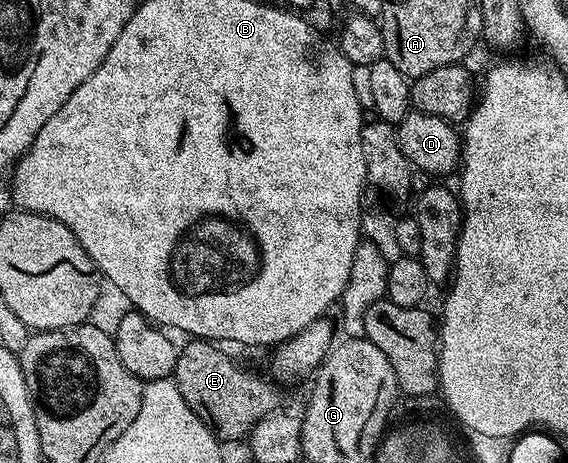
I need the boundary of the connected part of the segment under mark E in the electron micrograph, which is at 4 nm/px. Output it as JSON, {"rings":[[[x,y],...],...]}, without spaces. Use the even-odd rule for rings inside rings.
{"rings":[[[189,338],[184,341],[180,345],[178,354],[177,354],[177,365],[175,366],[175,370],[173,371],[171,379],[179,386],[179,394],[183,394],[183,402],[187,402],[187,406],[191,406],[191,410],[197,417],[202,420],[206,424],[208,428],[211,429],[217,436],[218,440],[222,442],[228,442],[228,440],[241,440],[244,441],[246,437],[248,437],[249,433],[252,432],[253,427],[258,424],[260,420],[263,418],[267,418],[267,414],[271,414],[272,412],[278,411],[279,405],[277,404],[281,400],[281,396],[276,392],[273,387],[275,387],[274,381],[272,379],[260,376],[257,372],[252,372],[249,368],[244,368],[243,365],[240,364],[237,360],[232,360],[231,357],[228,356],[227,353],[224,352],[224,347],[218,346],[216,343],[207,341],[207,340],[198,340],[196,338]]]}

